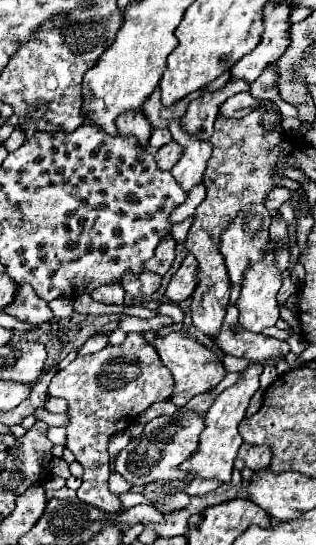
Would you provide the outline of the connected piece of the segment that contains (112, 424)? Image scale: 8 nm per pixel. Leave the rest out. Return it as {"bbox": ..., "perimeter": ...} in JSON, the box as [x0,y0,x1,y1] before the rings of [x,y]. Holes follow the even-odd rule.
{"bbox":[49,333,175,511],"perimeter":[[[129,333],[121,345],[107,345],[105,349],[77,357],[65,369],[61,369],[49,383],[49,395],[67,399],[67,449],[83,465],[83,483],[77,489],[77,497],[105,511],[115,511],[117,495],[107,489],[109,479],[109,437],[131,425],[131,417],[137,417],[149,405],[165,401],[173,395],[175,381],[169,369],[163,365],[159,353],[149,345],[143,333]],[[105,385],[123,385],[107,389]]]}

